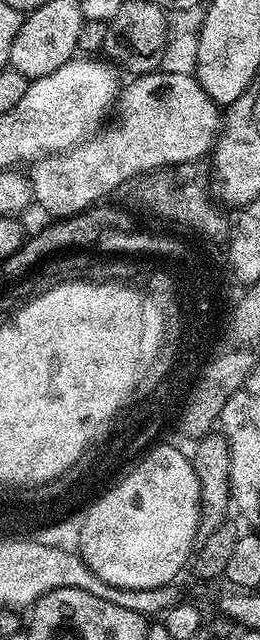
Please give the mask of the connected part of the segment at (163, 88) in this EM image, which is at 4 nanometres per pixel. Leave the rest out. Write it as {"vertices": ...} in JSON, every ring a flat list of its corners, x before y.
{"vertices":[[162,72,135,76,131,80,134,82,121,90,122,122,115,129,99,132,89,143,33,166,35,200,51,213,51,218,82,213,109,198,106,196,113,189,120,188,133,177,141,178,156,169,183,165,186,161,197,162,213,150,224,129,223,110,189,72]]}

